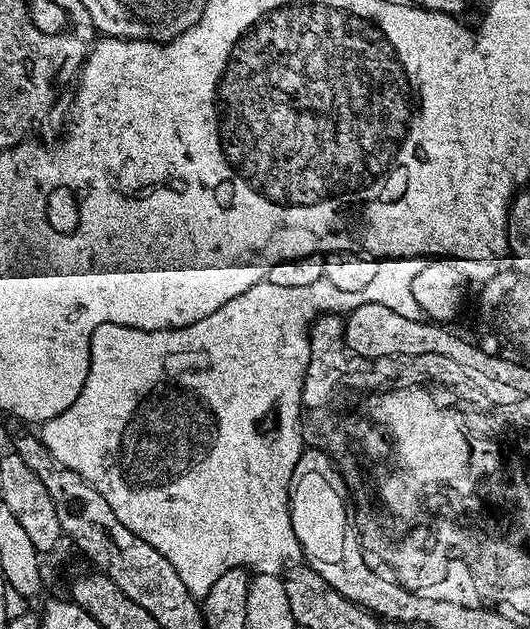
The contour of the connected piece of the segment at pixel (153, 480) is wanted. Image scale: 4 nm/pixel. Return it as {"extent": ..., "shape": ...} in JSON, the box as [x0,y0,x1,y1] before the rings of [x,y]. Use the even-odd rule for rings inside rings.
{"extent":[41,258,426,597],"shape":[[[382,258],[382,259],[381,259],[381,260],[378,260],[378,261],[377,261],[377,270],[376,270],[376,275],[374,275],[374,276],[373,276],[373,278],[372,278],[372,280],[370,280],[370,281],[369,281],[369,284],[368,284],[368,285],[365,285],[365,287],[364,287],[364,288],[363,288],[363,289],[357,289],[357,291],[356,291],[356,292],[346,292],[346,290],[345,290],[345,289],[337,289],[337,285],[333,285],[333,281],[329,281],[329,280],[328,280],[328,279],[324,279],[324,278],[322,278],[322,279],[318,279],[318,280],[317,280],[317,281],[313,281],[313,285],[301,285],[301,286],[300,286],[300,287],[298,287],[298,288],[297,288],[297,289],[285,289],[285,285],[273,285],[273,284],[272,284],[272,283],[268,283],[268,282],[266,282],[266,281],[264,281],[264,282],[261,282],[261,283],[258,283],[258,284],[257,284],[257,285],[253,285],[253,286],[252,286],[252,287],[251,287],[251,288],[250,288],[250,289],[249,289],[249,290],[248,290],[248,291],[246,291],[246,292],[245,292],[245,293],[241,293],[241,297],[233,297],[233,301],[225,301],[225,305],[221,305],[221,309],[217,309],[217,313],[209,313],[209,317],[201,317],[201,321],[197,321],[197,322],[196,322],[196,323],[194,323],[194,324],[193,324],[193,325],[189,325],[189,326],[188,326],[188,327],[174,327],[174,329],[173,329],[173,330],[171,330],[171,331],[146,331],[146,330],[145,330],[145,329],[137,329],[137,328],[136,328],[136,327],[126,327],[126,326],[125,326],[125,325],[117,325],[117,324],[116,324],[116,323],[102,323],[102,324],[101,324],[101,325],[97,325],[97,329],[93,329],[93,333],[92,333],[92,334],[91,334],[91,360],[90,360],[90,361],[89,361],[89,377],[85,377],[85,385],[84,385],[84,386],[83,386],[83,388],[82,388],[82,389],[81,389],[81,393],[77,393],[77,401],[73,401],[73,405],[69,405],[69,409],[65,409],[65,413],[61,413],[61,414],[60,414],[60,415],[58,415],[58,416],[57,416],[57,417],[53,417],[53,418],[52,418],[52,419],[51,419],[51,420],[49,420],[49,421],[48,421],[48,423],[44,423],[44,424],[42,424],[42,427],[41,427],[41,438],[42,438],[42,440],[43,440],[43,444],[44,444],[44,445],[45,445],[45,449],[46,449],[46,450],[47,450],[47,451],[48,451],[48,452],[49,452],[49,453],[50,453],[50,454],[51,454],[51,455],[52,455],[52,456],[53,456],[53,457],[57,457],[57,461],[61,461],[61,462],[62,462],[62,463],[66,463],[66,464],[68,464],[68,465],[70,465],[70,467],[72,467],[72,469],[74,469],[74,470],[75,470],[75,471],[76,471],[76,472],[77,472],[77,473],[78,473],[78,475],[80,475],[80,477],[81,477],[81,478],[83,478],[83,480],[85,480],[85,482],[86,482],[86,483],[87,483],[87,484],[89,484],[89,485],[90,485],[90,486],[91,486],[91,487],[92,487],[92,488],[93,488],[93,489],[97,489],[97,493],[101,493],[101,497],[105,497],[105,501],[109,501],[109,509],[113,509],[113,513],[115,513],[115,514],[116,514],[116,515],[117,515],[117,518],[118,518],[118,520],[120,520],[120,521],[121,521],[121,524],[123,524],[123,525],[125,525],[125,528],[126,528],[126,529],[129,529],[129,530],[131,530],[131,531],[132,531],[132,533],[134,533],[134,534],[137,534],[137,535],[139,535],[139,536],[140,536],[140,537],[141,537],[141,539],[142,539],[142,541],[147,541],[147,542],[148,542],[148,543],[149,543],[149,545],[151,545],[151,546],[152,546],[152,547],[154,547],[154,549],[157,549],[157,552],[158,552],[158,553],[161,553],[161,556],[162,556],[162,557],[165,557],[165,558],[168,558],[168,559],[169,559],[169,563],[170,563],[170,564],[171,564],[171,565],[173,565],[173,569],[177,569],[177,577],[181,577],[181,581],[185,581],[185,589],[189,589],[189,593],[190,593],[190,594],[191,594],[191,595],[193,595],[193,596],[196,596],[196,597],[202,597],[202,596],[204,596],[204,595],[207,595],[207,594],[208,594],[208,593],[209,593],[209,589],[213,589],[213,584],[214,584],[214,583],[215,583],[215,582],[217,582],[217,580],[218,580],[218,579],[219,579],[219,578],[221,578],[221,576],[222,576],[222,575],[224,575],[224,574],[225,574],[225,573],[229,573],[229,569],[233,569],[233,568],[234,568],[234,567],[242,567],[242,568],[244,568],[244,569],[252,569],[252,568],[251,568],[251,567],[259,567],[259,566],[261,566],[261,565],[262,565],[262,563],[264,563],[264,565],[265,565],[265,566],[267,566],[267,567],[264,567],[264,568],[265,568],[265,571],[266,571],[266,574],[269,574],[269,575],[278,575],[278,576],[282,576],[282,575],[283,575],[283,574],[284,574],[284,572],[286,572],[286,571],[287,571],[287,570],[288,570],[288,567],[289,567],[289,564],[290,564],[290,563],[291,563],[291,562],[292,562],[292,561],[299,561],[299,560],[302,560],[302,559],[303,559],[303,558],[304,558],[304,554],[303,554],[303,549],[302,549],[302,547],[300,547],[300,546],[299,546],[299,542],[298,542],[298,541],[297,541],[297,533],[293,533],[293,525],[292,525],[292,524],[291,524],[291,492],[292,492],[292,490],[293,490],[293,484],[292,484],[292,482],[291,482],[291,478],[292,478],[292,477],[293,477],[293,469],[294,469],[294,468],[295,468],[295,466],[296,466],[296,465],[297,465],[297,461],[298,461],[298,460],[299,460],[299,458],[301,458],[301,457],[302,457],[302,455],[303,455],[303,453],[304,453],[304,450],[305,450],[305,444],[304,444],[304,439],[303,439],[303,431],[302,431],[302,413],[303,413],[303,408],[304,408],[304,406],[303,406],[303,378],[304,378],[304,377],[305,377],[305,373],[306,373],[306,372],[307,372],[307,366],[308,366],[308,365],[309,365],[309,349],[310,349],[310,348],[311,348],[311,333],[310,333],[310,330],[311,330],[311,324],[312,324],[312,323],[314,323],[314,322],[315,322],[315,320],[316,320],[316,319],[318,319],[318,318],[319,318],[319,316],[320,316],[320,315],[328,315],[328,314],[342,314],[342,315],[348,315],[348,314],[350,314],[350,313],[352,313],[352,312],[353,312],[353,311],[355,311],[355,310],[356,310],[356,309],[358,309],[358,308],[360,308],[360,307],[361,307],[361,305],[365,305],[365,304],[379,304],[379,305],[383,305],[383,306],[384,306],[384,307],[386,307],[386,308],[387,308],[387,309],[390,309],[390,310],[392,310],[392,311],[393,311],[393,313],[398,313],[398,314],[400,314],[400,316],[401,316],[401,317],[404,317],[404,318],[408,318],[408,319],[410,319],[410,320],[421,320],[421,319],[424,319],[424,318],[426,318],[426,316],[425,316],[425,313],[424,313],[424,311],[422,311],[422,309],[421,309],[421,305],[419,305],[419,303],[417,303],[417,300],[415,300],[415,296],[413,296],[413,289],[412,289],[412,285],[413,285],[413,281],[414,281],[414,279],[415,279],[415,277],[416,277],[416,275],[417,275],[417,273],[419,273],[419,271],[420,271],[420,269],[421,269],[421,267],[422,267],[422,266],[423,266],[423,263],[422,263],[422,260],[421,260],[421,259],[420,259],[420,258],[389,258],[389,259],[384,259],[384,258]],[[274,407],[275,407],[275,411],[276,411],[276,413],[277,413],[277,414],[279,414],[279,431],[280,431],[280,433],[281,433],[281,434],[283,434],[283,435],[284,435],[284,439],[271,439],[271,440],[267,440],[267,439],[263,439],[263,435],[262,435],[262,433],[261,433],[261,432],[259,432],[259,422],[261,422],[261,421],[262,421],[262,419],[263,419],[263,418],[265,418],[265,417],[266,417],[266,415],[267,415],[267,414],[269,414],[269,413],[270,413],[270,411],[271,411],[271,410],[273,410],[273,409],[274,409]]]}

